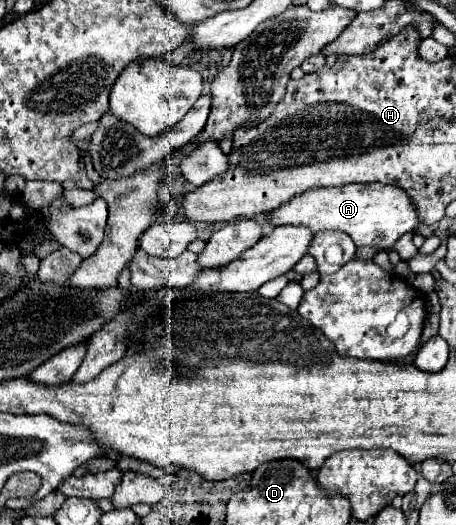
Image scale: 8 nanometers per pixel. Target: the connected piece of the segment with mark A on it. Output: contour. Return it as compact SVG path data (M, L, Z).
M352 183L332 189L312 189L292 197L280 209L274 209L266 215L268 223L274 227L280 225L302 225L316 231L334 229L352 237L358 247L370 245L376 249L390 249L404 233L412 233L418 227L418 213L408 195L384 183Z

